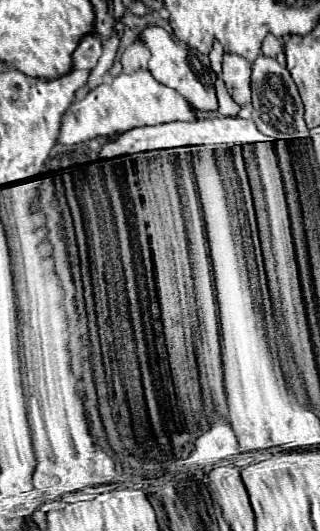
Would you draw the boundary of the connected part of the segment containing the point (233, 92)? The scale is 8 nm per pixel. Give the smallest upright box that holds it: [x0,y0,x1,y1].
[221,55,251,105]

